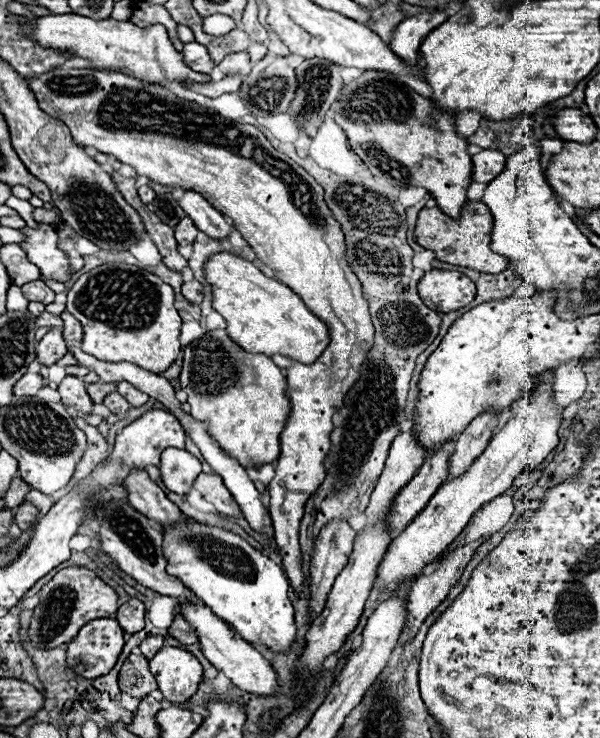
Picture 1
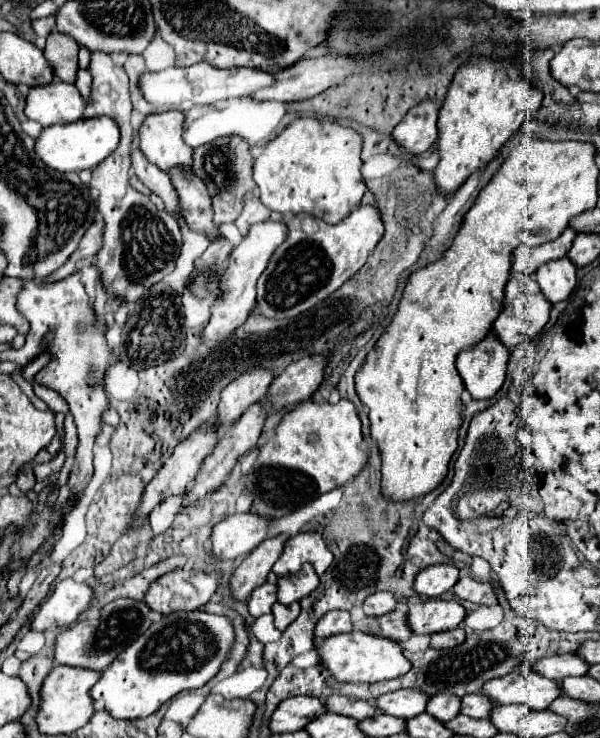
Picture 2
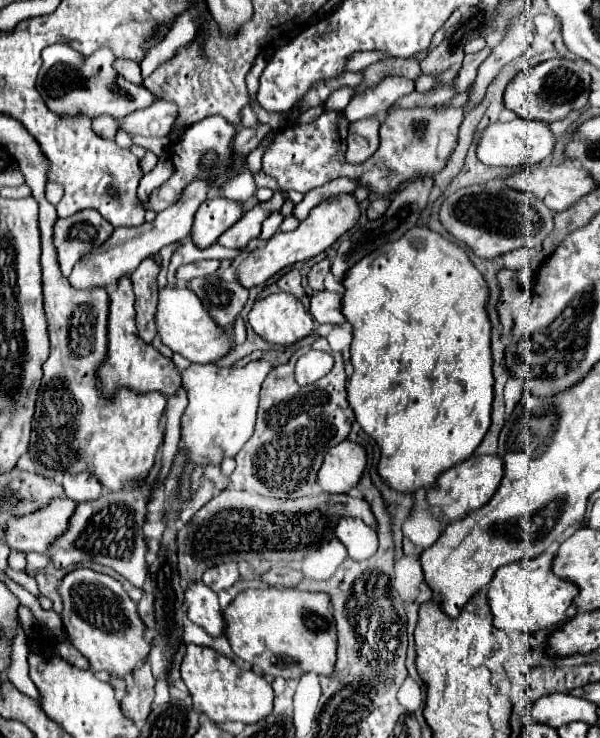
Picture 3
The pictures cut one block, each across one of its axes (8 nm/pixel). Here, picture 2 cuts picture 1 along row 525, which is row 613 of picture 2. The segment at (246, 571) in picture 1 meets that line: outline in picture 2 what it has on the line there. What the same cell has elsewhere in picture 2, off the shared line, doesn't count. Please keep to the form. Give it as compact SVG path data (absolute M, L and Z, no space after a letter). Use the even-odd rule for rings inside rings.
M200 610L162 616L136 642L118 654L118 658L92 686L90 696L108 714L112 714L112 718L146 718L176 694L200 688L216 676L232 642L234 630L230 620L224 616L206 614Z

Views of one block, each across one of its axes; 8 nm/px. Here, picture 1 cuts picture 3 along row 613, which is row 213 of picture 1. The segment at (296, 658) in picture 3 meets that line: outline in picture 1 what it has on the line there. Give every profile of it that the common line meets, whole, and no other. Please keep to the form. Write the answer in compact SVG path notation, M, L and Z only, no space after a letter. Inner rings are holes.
M56 68L54 72L46 72L46 76L34 76L28 80L30 80L30 90L34 90L38 96L40 108L66 122L74 142L110 154L118 158L122 164L130 164L140 176L146 176L152 182L194 190L202 194L224 216L232 218L234 226L252 246L256 256L268 268L278 272L278 278L286 282L298 296L302 296L306 306L330 328L330 344L314 364L306 366L294 362L292 368L286 370L286 382L288 382L286 396L292 404L292 410L280 436L282 452L278 456L276 476L268 486L270 492L268 510L274 524L274 540L280 548L286 576L292 588L300 594L304 584L304 572L302 572L302 550L298 542L298 528L304 514L304 502L312 496L314 488L322 484L322 476L326 472L322 460L330 450L330 432L334 428L332 416L342 408L346 392L354 386L354 380L358 380L362 360L366 360L370 344L374 342L374 328L370 324L368 302L364 300L364 292L358 278L354 276L354 272L346 262L344 234L340 230L340 224L330 216L320 184L316 184L316 180L288 156L276 152L258 128L250 124L230 122L210 108L178 98L160 84L150 84L120 72L76 70L76 68ZM254 148L262 148L268 156L288 164L288 184L282 178L272 176L262 164L258 164L252 158Z

